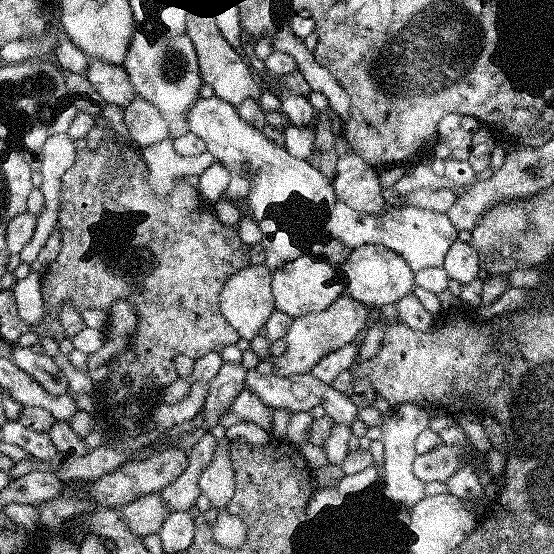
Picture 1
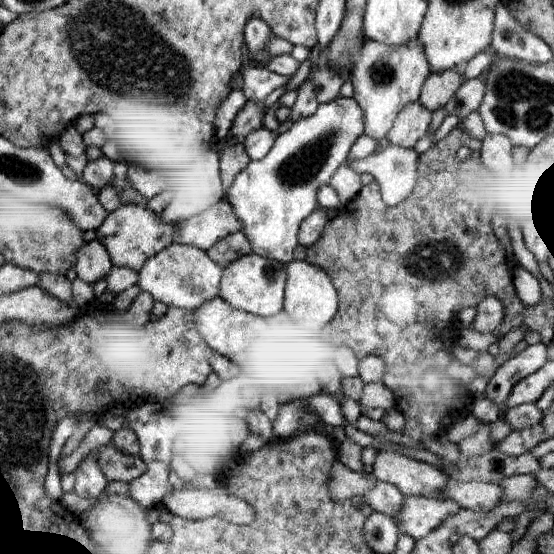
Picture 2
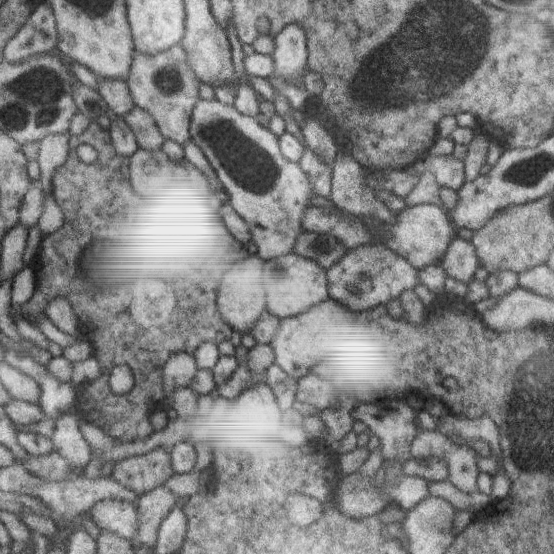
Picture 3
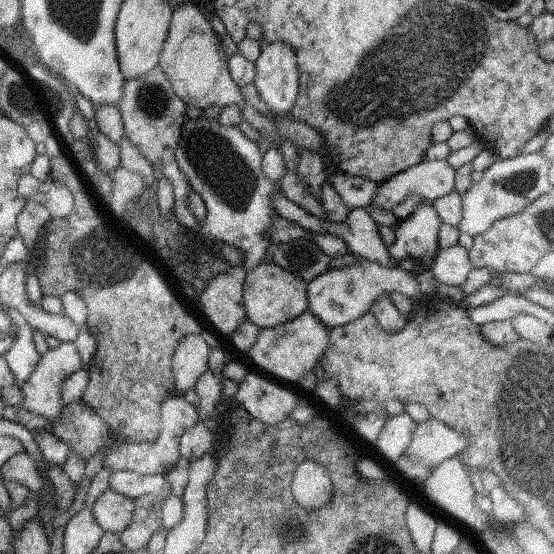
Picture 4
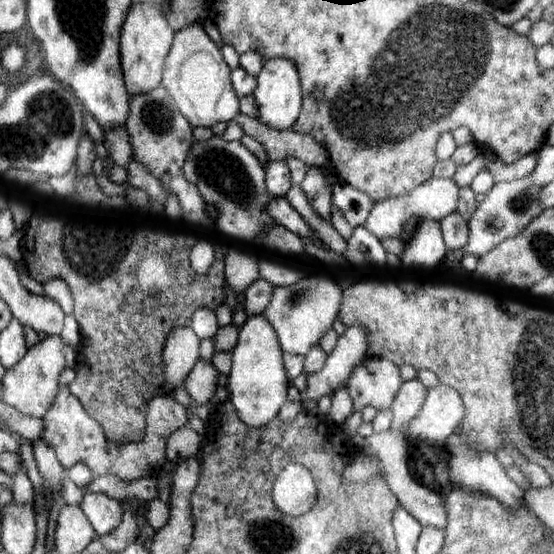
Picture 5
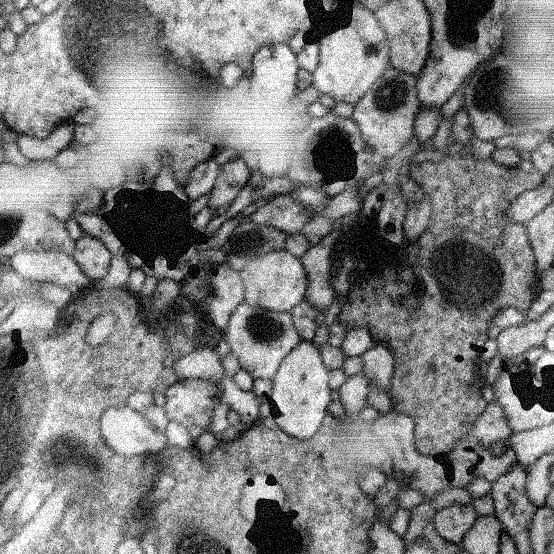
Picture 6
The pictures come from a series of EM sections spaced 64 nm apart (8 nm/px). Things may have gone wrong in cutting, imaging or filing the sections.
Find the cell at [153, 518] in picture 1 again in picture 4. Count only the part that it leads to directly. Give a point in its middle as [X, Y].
[115, 512]

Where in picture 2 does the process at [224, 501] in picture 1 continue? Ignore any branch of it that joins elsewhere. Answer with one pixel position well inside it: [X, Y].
[343, 484]

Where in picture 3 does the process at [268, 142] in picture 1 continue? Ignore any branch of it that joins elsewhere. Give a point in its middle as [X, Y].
[274, 195]

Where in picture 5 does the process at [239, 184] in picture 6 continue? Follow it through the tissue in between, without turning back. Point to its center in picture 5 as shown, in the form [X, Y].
[320, 195]

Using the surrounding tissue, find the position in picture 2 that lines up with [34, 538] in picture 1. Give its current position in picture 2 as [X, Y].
[519, 538]

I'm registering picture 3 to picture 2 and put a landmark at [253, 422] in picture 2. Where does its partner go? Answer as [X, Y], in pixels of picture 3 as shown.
[300, 422]

